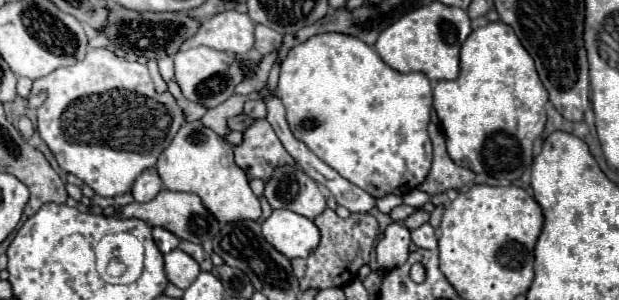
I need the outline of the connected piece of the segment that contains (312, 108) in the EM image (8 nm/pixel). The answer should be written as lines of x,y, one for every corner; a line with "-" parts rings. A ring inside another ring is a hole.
323,33
323,35
315,35
311,39
307,39
305,43
295,45
289,55
283,59
281,63
281,73
279,73
279,85
277,85
277,95
281,97
285,109
287,109
287,121
289,127
293,131
293,135
303,141
321,161
325,161
329,167
333,167
341,177
345,177
347,181
355,183
357,187
361,187
363,191
367,191
373,197
383,197
383,195
405,195
409,191
413,191
419,183
425,181
429,169
431,169
431,141
427,135
427,125
429,125
429,113
431,113
431,87
429,87
429,79
423,73
399,73
395,69
391,69
389,65
383,63
383,59
375,53
373,47
369,47
367,43
359,41
357,37
347,37
345,33

